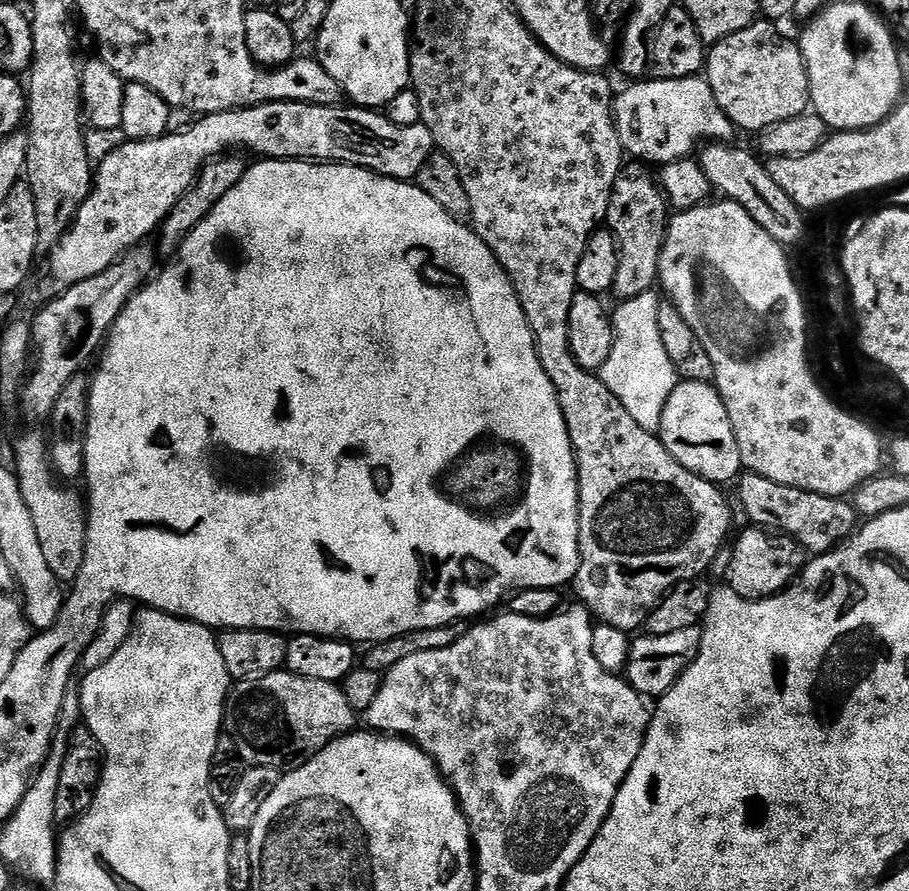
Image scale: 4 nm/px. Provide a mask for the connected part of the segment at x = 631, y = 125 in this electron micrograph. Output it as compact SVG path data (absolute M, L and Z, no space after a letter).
M703 75L674 78L673 80L654 80L651 78L632 82L624 93L615 97L612 104L612 119L616 121L616 133L620 145L633 161L645 165L663 166L675 160L687 160L705 142L728 142L733 138L734 126L728 115L718 106L714 90Z

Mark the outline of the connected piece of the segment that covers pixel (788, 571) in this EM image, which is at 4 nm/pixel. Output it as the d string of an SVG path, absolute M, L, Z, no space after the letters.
M748 526L730 549L733 558L727 570L726 584L743 600L764 600L784 591L800 575L806 563L805 549L791 536L773 534L759 526Z

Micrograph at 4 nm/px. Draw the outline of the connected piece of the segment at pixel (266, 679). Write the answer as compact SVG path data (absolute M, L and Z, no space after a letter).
M281 670L278 672L271 672L265 676L260 676L256 680L242 680L239 681L229 691L228 702L224 705L224 726L223 731L226 733L230 739L236 743L236 748L240 751L240 756L245 760L245 765L254 768L278 768L283 769L285 767L284 763L287 760L296 760L292 762L303 762L313 756L316 753L323 750L324 747L331 742L331 740L337 740L340 736L347 736L353 731L352 728L355 726L357 720L358 724L358 714L354 710L350 710L350 702L346 702L346 694L344 693L343 687L340 684L331 684L330 682L318 682L314 678L302 678L301 676L295 676L293 672L287 670Z

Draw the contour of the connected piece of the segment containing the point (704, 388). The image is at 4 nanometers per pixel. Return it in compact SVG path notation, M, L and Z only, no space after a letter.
M685 380L677 383L662 410L658 435L669 454L683 468L711 484L731 485L741 475L740 451L734 438L730 414L719 391L709 381Z

